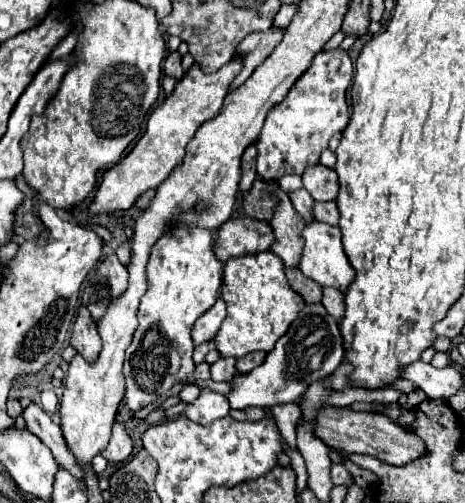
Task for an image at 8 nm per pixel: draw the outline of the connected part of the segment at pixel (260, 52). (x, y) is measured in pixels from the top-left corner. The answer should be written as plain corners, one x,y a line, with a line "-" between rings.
271,26
265,32
253,32
249,34
237,50
237,56
245,56
245,68
241,70
241,76
237,76
237,80
233,80
231,88
237,88
241,82
245,82
251,72
275,50
275,46
283,40
285,36
285,28
277,28

